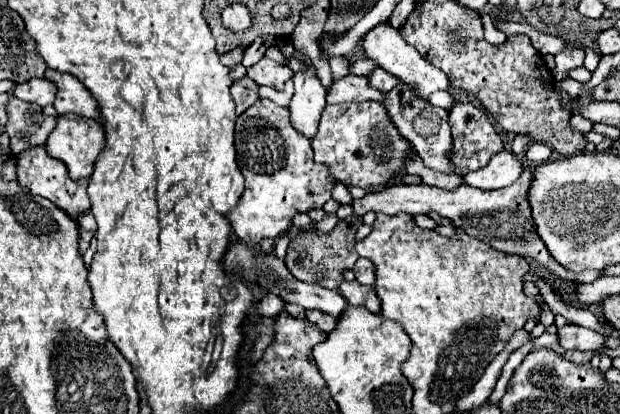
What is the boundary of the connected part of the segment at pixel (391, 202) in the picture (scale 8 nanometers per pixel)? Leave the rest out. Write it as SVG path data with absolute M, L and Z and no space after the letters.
M529 168L523 170L523 174L519 176L519 180L507 188L501 190L477 190L471 188L467 184L459 186L453 192L441 190L441 188L433 188L427 184L417 184L417 186L407 186L407 184L393 184L387 186L379 192L367 192L363 198L353 200L353 212L357 216L363 216L365 212L373 210L373 212L381 212L381 214L399 214L399 212L407 212L407 214L427 214L429 210L439 212L443 218L449 218L453 222L453 226L463 228L465 234L487 242L491 248L499 250L499 252L507 252L507 254L517 254L529 260L535 260L539 266L543 266L547 272L551 272L555 278L565 281L576 281L578 283L591 283L602 274L598 270L588 269L583 272L571 272L567 268L563 268L557 260L553 260L553 256L547 252L543 240L539 238L537 230L535 230L535 222L531 216L531 206L529 206L529 186L533 180L533 172Z

